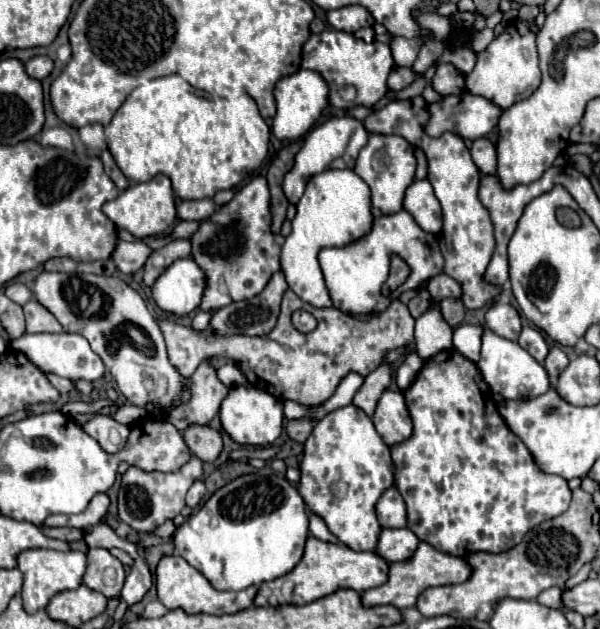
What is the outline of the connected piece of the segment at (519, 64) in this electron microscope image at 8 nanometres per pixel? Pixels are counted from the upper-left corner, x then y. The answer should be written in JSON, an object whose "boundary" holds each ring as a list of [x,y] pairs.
{"boundary":[[[518,20],[504,28],[500,36],[496,36],[484,52],[476,54],[476,66],[470,74],[464,76],[466,90],[474,96],[482,96],[502,110],[512,104],[526,100],[540,86],[540,68],[538,68],[538,50],[536,50],[536,22]]]}

